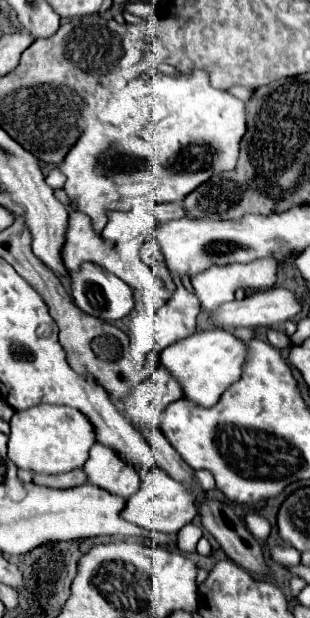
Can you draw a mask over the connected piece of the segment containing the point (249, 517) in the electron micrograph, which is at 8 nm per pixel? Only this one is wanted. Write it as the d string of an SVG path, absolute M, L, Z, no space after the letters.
M249 513L245 516L249 531L259 540L266 540L271 532L270 523L262 516Z

